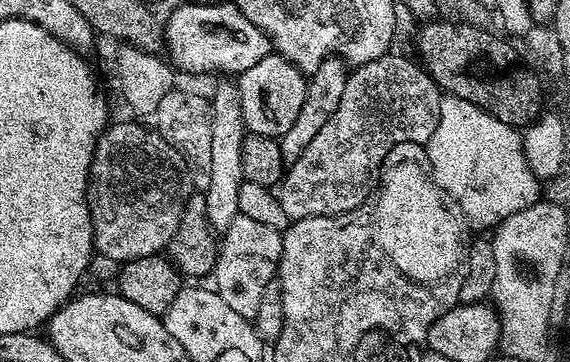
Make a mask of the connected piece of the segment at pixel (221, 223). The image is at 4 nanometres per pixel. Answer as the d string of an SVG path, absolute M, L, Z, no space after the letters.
M236 83L221 84L211 96L213 121L211 122L211 178L204 188L207 218L214 233L224 234L227 226L239 215L239 190L246 178L243 174L243 138L247 129L241 117Z

